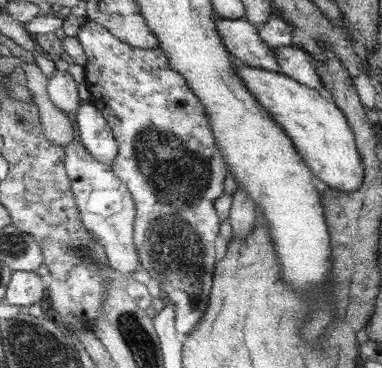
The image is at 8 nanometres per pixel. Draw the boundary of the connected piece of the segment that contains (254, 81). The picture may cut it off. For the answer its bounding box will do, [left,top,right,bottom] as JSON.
[235,62,365,192]

